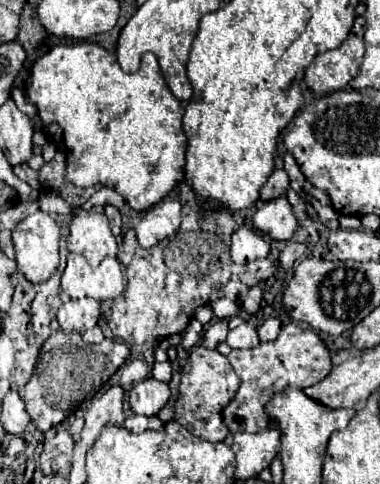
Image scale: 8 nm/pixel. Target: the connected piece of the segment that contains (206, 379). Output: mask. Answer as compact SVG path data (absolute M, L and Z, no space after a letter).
M194 346L190 350L190 358L194 360L194 368L184 372L184 380L180 384L180 396L176 400L176 422L180 422L186 430L190 430L196 438L208 442L222 442L228 436L228 428L222 422L222 410L234 398L238 390L238 376L232 370L226 356L216 350L208 350L204 346Z

